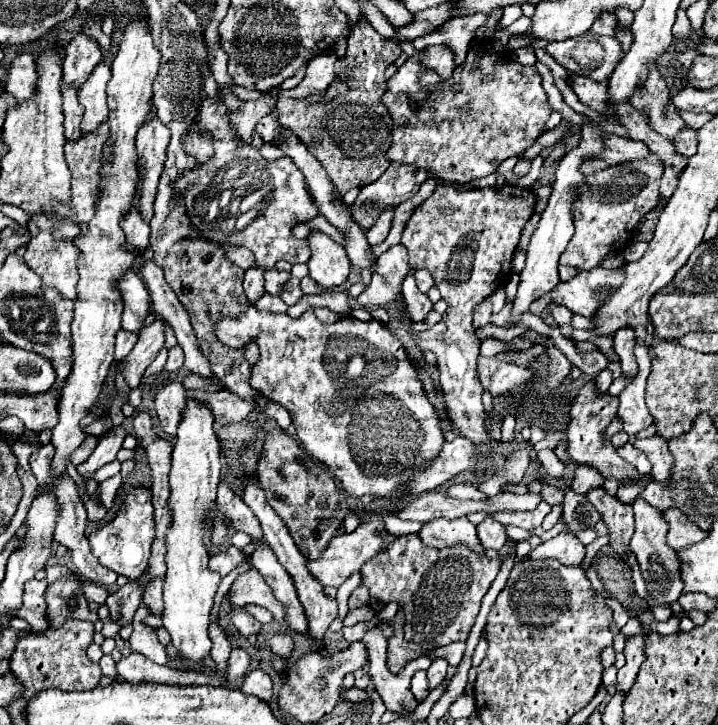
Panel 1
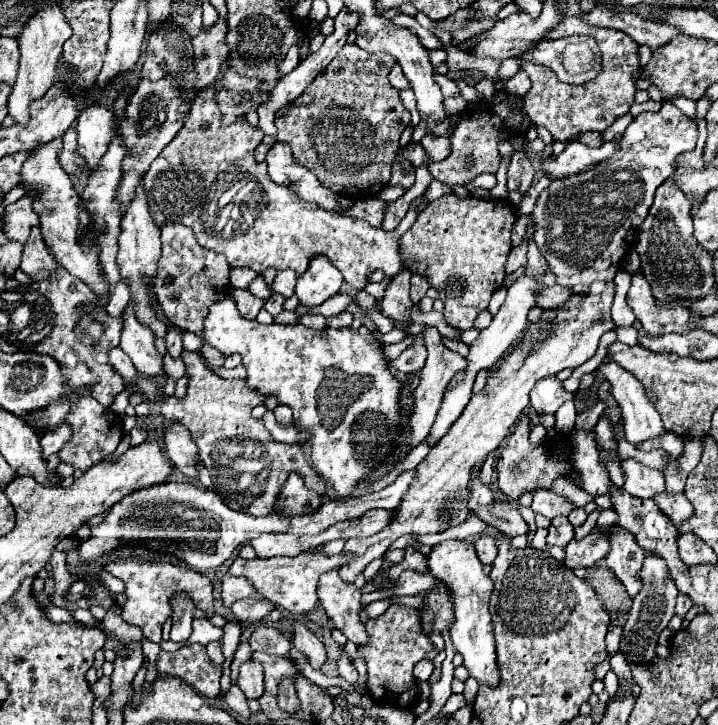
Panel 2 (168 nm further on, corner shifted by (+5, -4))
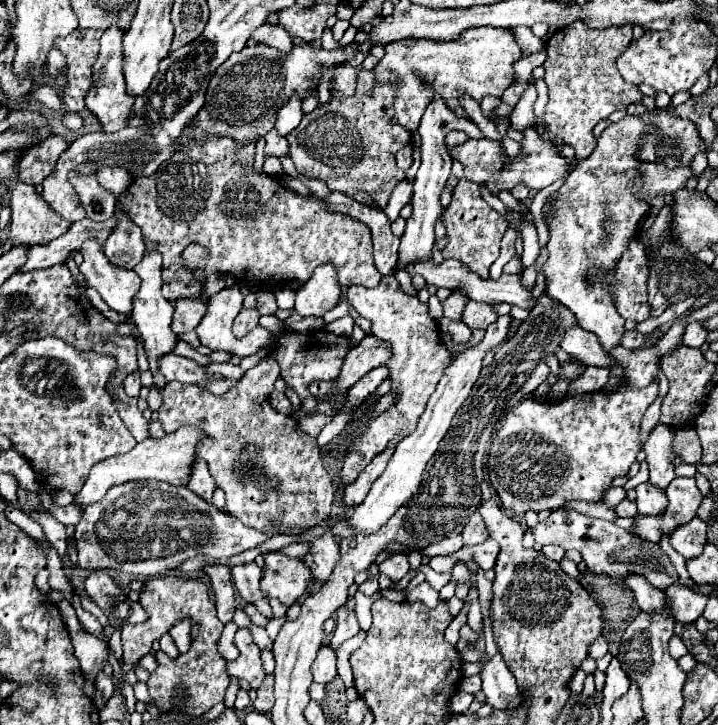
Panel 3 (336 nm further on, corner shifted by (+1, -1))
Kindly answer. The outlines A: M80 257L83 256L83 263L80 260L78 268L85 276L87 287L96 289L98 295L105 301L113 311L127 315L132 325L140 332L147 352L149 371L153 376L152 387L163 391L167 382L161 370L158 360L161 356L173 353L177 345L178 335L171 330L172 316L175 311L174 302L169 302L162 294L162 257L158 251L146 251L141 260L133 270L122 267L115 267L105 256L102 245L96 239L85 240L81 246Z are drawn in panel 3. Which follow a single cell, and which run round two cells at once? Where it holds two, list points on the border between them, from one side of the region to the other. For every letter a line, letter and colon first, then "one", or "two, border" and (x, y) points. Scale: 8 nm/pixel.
A: two, border (134, 270), (140, 282), (137, 291), (133, 295), (130, 317)

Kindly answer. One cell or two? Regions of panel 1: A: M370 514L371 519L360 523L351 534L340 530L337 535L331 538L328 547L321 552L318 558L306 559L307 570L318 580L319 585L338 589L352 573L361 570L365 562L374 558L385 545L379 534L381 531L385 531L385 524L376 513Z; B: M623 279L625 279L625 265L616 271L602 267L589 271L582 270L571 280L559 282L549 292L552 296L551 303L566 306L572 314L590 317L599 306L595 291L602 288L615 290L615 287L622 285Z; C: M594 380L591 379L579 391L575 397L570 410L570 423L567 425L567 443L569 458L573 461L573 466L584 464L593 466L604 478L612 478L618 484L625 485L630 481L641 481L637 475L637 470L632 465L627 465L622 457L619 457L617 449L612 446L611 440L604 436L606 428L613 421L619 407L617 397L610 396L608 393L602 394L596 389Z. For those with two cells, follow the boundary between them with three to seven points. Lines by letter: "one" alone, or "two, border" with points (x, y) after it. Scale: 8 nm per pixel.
A: one
B: one
C: one

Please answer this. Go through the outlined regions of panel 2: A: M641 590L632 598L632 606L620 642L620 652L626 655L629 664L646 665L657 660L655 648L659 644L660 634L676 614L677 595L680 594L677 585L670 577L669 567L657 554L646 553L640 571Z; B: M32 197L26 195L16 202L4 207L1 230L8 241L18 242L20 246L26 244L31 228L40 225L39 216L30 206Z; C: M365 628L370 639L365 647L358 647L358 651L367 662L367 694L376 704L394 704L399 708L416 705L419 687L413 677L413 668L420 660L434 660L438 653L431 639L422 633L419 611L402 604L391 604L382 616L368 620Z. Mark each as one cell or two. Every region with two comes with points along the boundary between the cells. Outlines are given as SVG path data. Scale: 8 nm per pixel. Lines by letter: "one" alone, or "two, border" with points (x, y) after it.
A: one
B: one
C: one

